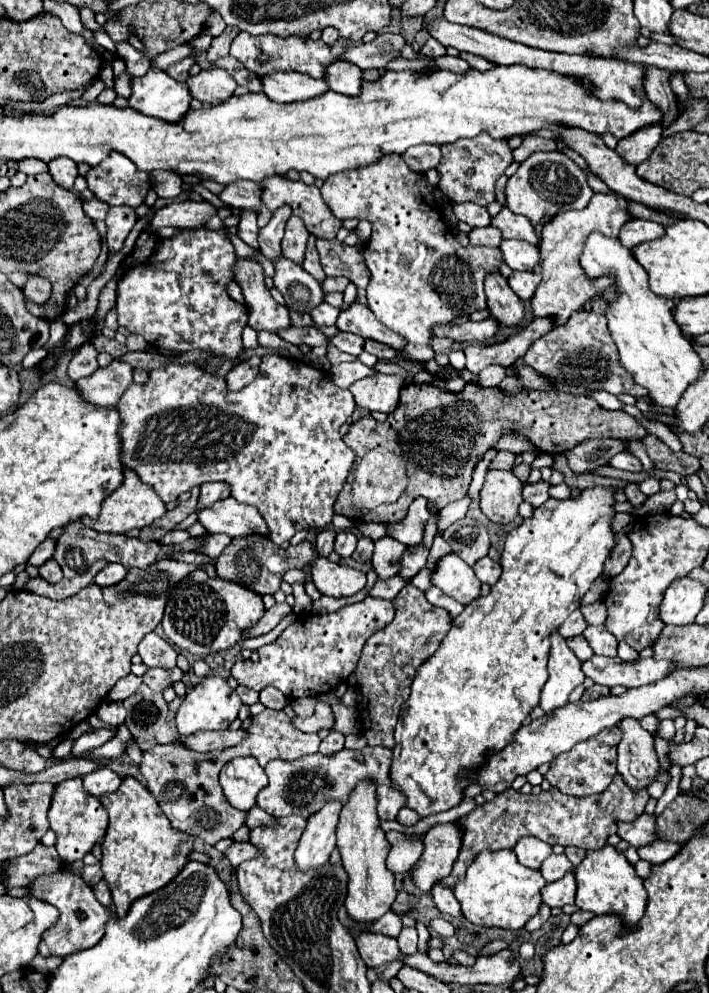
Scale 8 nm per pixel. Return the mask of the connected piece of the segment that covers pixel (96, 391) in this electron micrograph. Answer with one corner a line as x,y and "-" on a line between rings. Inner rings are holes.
113,359
107,367
99,367
93,375
75,383
81,399
95,407
113,407
123,389
133,383
133,367
125,361

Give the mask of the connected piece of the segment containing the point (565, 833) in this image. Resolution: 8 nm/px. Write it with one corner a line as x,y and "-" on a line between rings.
619,775
611,781
609,789
589,797
571,797
555,787
539,795
521,795
515,789
507,789
499,793
493,801
479,805
475,811
457,821
463,827
463,847
451,875
445,877
441,883
453,889
465,877
467,867
479,851
513,849
515,843
527,835
537,837
549,845
573,845
585,851
597,851
605,845
607,837
615,833
615,821
631,821
631,817
643,813
647,799
647,789
643,789
643,793
631,793
631,789
623,785
623,779
619,779

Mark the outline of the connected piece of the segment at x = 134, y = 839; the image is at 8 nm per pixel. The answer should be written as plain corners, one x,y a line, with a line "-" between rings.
125,777
115,793
101,797
101,803
109,813
109,827
101,841
103,881
111,889
117,917
125,917
133,901
159,891
181,873
193,853
195,837
173,829
155,797
133,777

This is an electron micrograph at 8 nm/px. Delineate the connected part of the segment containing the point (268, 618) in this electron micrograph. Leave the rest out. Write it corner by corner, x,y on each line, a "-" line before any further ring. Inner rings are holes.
279,603
279,605
273,605
271,609
267,609
265,613
263,613
263,617
255,623
255,625
251,625
249,629
245,629
243,631
243,637
241,637
241,641
245,641
245,639
251,639
251,637
259,637
259,635
265,635
265,633
269,633
285,615
289,615
293,609
287,605
287,603

